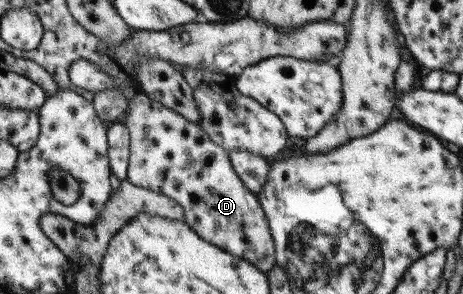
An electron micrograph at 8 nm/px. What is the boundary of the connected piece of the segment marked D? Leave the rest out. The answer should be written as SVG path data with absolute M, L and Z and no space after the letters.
M84 59L72 62L67 69L72 85L92 93L118 88L126 100L128 111L122 118L129 133L129 157L126 181L166 195L184 209L184 222L200 239L242 258L262 272L272 269L274 241L268 221L256 196L240 181L227 151L212 142L208 134L168 107L152 103L137 87L122 87L103 73L103 68Z

